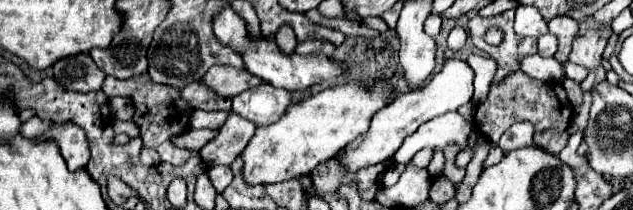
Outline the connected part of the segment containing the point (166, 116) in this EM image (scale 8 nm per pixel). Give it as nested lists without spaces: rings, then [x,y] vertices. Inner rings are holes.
[[[147,73],[141,75],[141,77],[125,79],[125,81],[115,79],[115,77],[105,77],[105,83],[103,83],[101,89],[109,99],[117,96],[131,98],[133,107],[135,107],[133,121],[140,128],[143,147],[155,149],[160,155],[161,162],[171,163],[171,165],[181,165],[189,157],[197,155],[195,151],[181,149],[171,143],[171,137],[177,137],[177,135],[185,133],[189,129],[189,119],[191,119],[191,111],[183,113],[183,115],[179,115],[179,111],[177,111],[175,103],[181,99],[179,91],[175,91],[175,89],[171,89],[167,85],[153,83]],[[165,89],[171,89],[171,91],[165,91]]]

